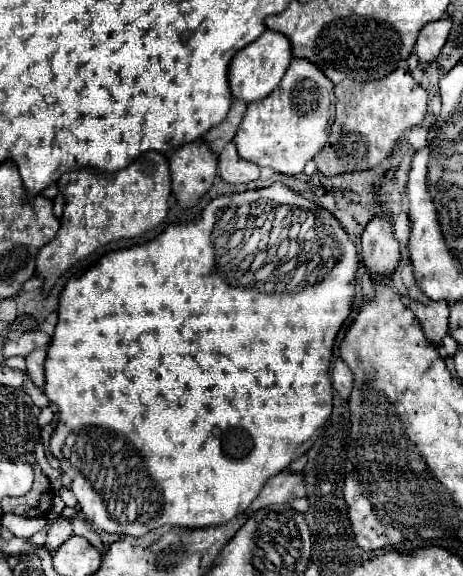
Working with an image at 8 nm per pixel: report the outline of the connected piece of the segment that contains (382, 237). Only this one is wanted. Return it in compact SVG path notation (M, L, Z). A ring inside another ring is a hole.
M387 213L375 215L361 235L361 257L373 277L391 275L401 259L399 243L393 237L391 217Z

